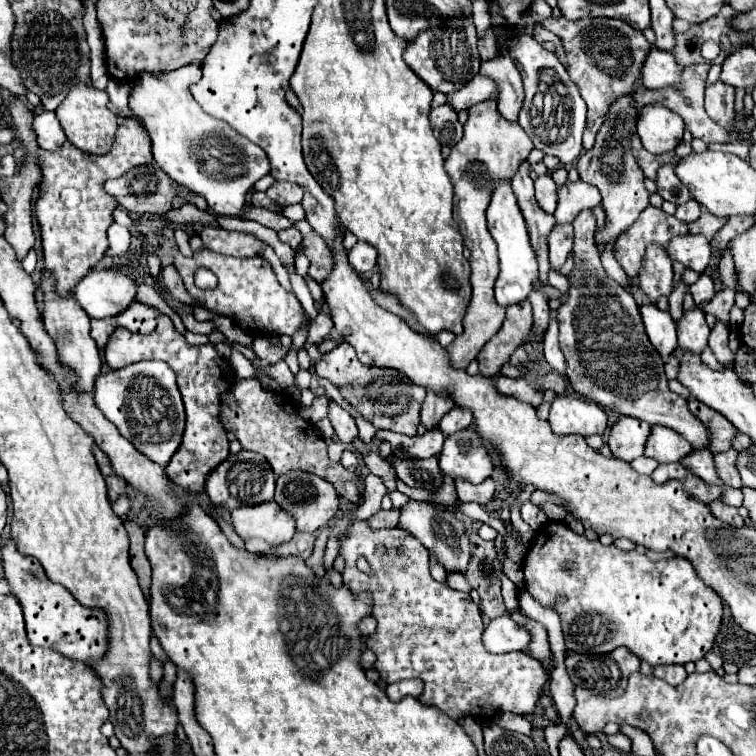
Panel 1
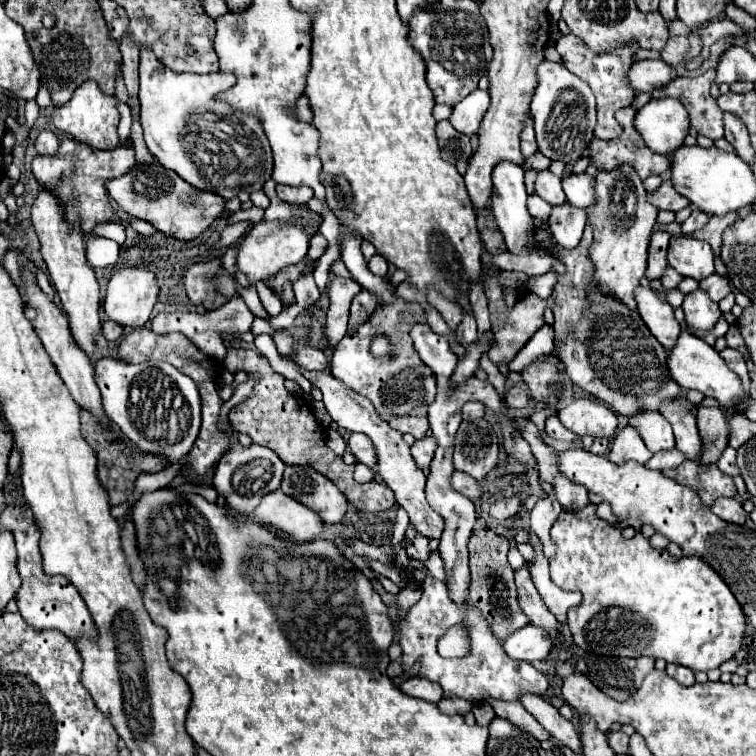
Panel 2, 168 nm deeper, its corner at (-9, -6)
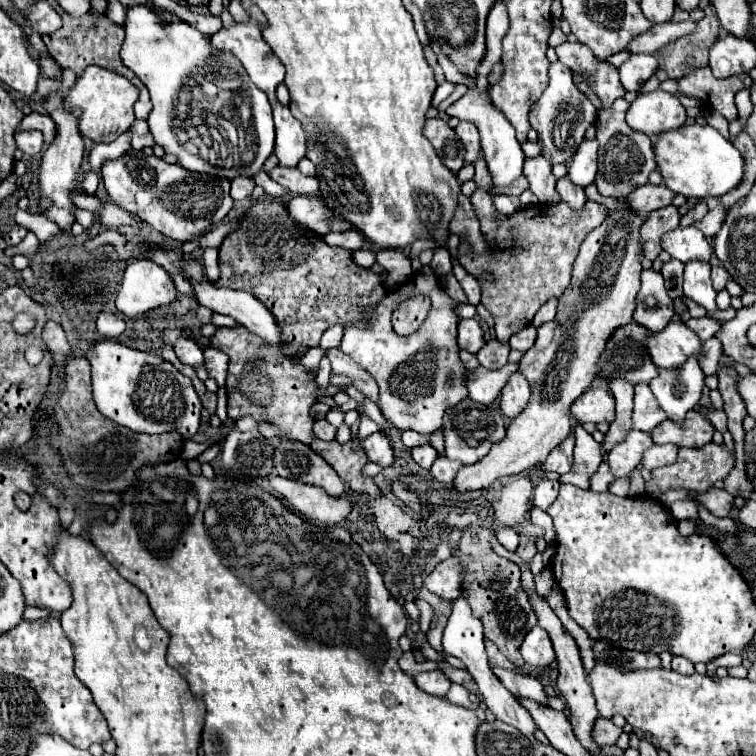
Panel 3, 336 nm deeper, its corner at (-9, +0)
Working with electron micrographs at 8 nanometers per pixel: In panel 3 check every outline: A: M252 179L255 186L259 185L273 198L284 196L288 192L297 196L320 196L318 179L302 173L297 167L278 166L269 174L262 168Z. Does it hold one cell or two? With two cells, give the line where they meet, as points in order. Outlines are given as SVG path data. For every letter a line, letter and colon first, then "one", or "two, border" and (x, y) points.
A: two, border (267, 174), (278, 182), (288, 191)

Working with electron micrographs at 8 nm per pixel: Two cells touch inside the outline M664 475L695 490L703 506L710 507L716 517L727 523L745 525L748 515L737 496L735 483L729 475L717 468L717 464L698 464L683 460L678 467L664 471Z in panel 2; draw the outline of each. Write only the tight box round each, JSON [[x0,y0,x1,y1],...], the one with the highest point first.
[[664,460,738,507],[710,497,748,526]]

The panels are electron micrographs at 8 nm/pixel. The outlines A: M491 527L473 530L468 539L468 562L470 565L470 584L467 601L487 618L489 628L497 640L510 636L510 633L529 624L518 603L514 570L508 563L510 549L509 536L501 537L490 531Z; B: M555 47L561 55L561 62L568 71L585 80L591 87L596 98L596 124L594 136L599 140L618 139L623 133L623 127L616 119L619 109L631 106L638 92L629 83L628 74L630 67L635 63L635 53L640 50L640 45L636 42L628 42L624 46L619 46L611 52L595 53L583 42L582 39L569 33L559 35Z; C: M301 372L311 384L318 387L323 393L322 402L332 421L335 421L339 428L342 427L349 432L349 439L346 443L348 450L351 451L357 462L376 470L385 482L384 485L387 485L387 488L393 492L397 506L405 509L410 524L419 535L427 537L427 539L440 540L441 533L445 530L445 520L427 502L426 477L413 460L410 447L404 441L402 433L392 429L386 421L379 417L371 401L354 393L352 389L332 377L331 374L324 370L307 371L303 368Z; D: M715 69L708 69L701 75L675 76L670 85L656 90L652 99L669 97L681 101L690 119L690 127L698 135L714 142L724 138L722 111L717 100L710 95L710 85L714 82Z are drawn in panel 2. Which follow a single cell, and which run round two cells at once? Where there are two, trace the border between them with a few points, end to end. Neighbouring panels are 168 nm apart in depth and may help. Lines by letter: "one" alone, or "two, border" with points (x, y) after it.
A: one
B: one
C: two, border (349, 432), (360, 431), (368, 438), (375, 453), (375, 468)
D: one

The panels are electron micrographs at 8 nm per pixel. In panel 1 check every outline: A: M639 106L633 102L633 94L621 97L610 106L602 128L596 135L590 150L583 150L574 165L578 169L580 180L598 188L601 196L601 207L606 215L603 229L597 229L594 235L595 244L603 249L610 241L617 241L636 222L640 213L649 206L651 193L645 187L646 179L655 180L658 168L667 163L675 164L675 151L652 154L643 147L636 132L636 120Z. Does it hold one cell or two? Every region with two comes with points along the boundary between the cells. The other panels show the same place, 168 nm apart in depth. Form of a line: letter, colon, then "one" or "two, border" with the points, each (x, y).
A: two, border (635, 131), (630, 136), (631, 152), (646, 178)

